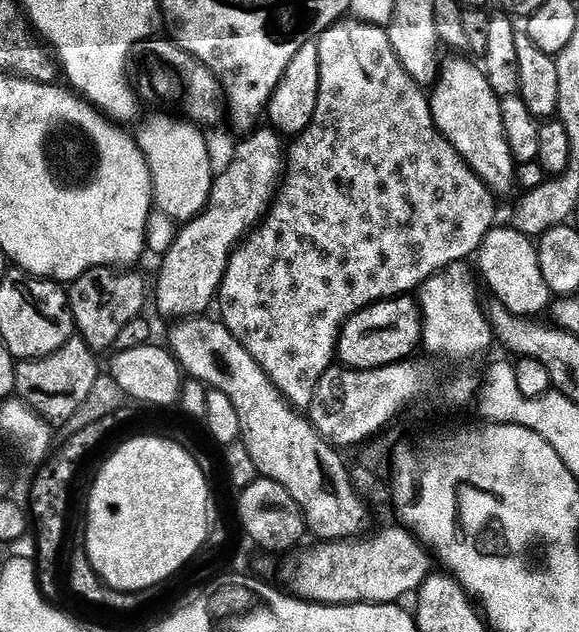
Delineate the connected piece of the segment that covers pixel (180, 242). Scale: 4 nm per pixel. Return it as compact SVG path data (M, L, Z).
M275 129L260 130L253 130L241 138L244 140L237 145L236 156L233 157L232 164L224 172L220 171L215 176L212 192L204 210L195 219L185 222L179 228L171 249L159 260L160 276L157 277L156 283L154 279L154 307L156 303L157 309L168 318L168 321L203 316L207 312L204 310L211 303L213 306L217 302L232 252L263 220L273 199L276 198L276 192L280 189L282 176L286 170L286 143L279 131Z

